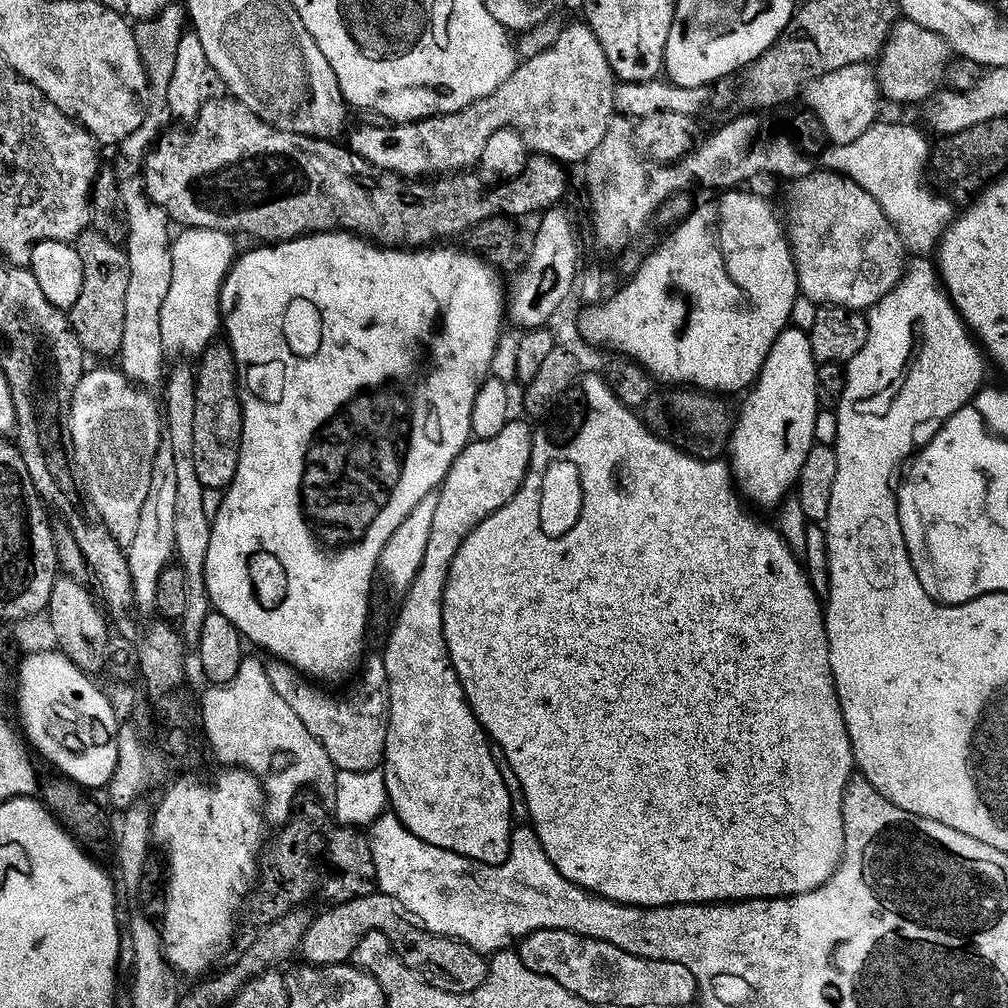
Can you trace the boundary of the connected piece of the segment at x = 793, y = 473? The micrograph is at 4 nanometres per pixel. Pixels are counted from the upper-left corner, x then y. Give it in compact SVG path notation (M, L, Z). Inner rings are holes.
M786 327L782 330L782 334L778 334L778 338L774 338L774 346L770 346L770 354L766 354L766 362L762 366L760 375L756 378L756 383L752 385L750 391L743 397L744 405L741 406L740 412L738 408L738 415L735 417L732 425L732 438L730 441L730 456L732 452L732 460L730 459L730 467L732 475L734 477L734 483L741 493L753 505L761 504L764 508L775 509L779 505L780 501L785 499L797 487L800 471L802 470L804 463L806 462L806 456L810 454L812 445L817 439L816 436L816 412L818 413L818 405L816 402L816 365L817 361L814 358L814 354L810 350L810 338L806 332L803 332L800 328Z

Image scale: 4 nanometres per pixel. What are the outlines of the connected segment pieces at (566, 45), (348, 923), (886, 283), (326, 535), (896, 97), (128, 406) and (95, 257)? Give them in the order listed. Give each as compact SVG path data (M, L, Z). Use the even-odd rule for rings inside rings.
M586 22L564 24L556 41L546 50L521 59L510 78L498 86L486 98L478 98L470 106L457 112L447 112L441 116L427 116L421 120L407 122L384 122L379 128L372 124L369 128L358 128L347 133L347 147L358 153L366 162L394 170L400 176L431 178L437 174L451 174L471 169L484 158L486 144L499 128L514 128L523 137L533 153L551 156L561 162L568 160L587 161L589 154L598 146L617 115L617 79L612 73L610 62L602 50L602 42Z
M382 891L371 892L368 896L359 896L353 900L347 900L341 904L332 904L325 912L317 911L313 915L310 926L302 938L298 949L299 955L310 964L342 964L352 960L352 951L358 946L358 942L366 934L381 932L392 944L392 951L403 960L406 966L410 966L419 972L424 979L434 986L438 986L447 992L469 992L478 986L488 977L488 960L485 953L474 950L466 942L457 940L454 936L439 936L437 932L430 932L421 926L413 917L405 912L402 905L392 896Z
M831 170L809 171L808 175L801 176L795 181L796 184L792 188L792 224L790 220L790 232L794 237L794 255L796 258L796 270L798 273L798 288L805 296L809 296L813 302L821 306L825 304L837 304L843 308L854 308L857 310L867 310L873 304L878 302L878 298L882 298L891 290L900 276L904 273L906 267L906 245L904 237L900 235L899 228L892 222L892 217L885 212L884 207L880 205L880 201L876 199L875 194L868 192L867 189L850 176L841 175L839 172Z
M345 230L335 232L314 232L306 236L295 236L293 240L281 240L279 242L268 242L264 248L252 248L249 252L241 251L236 259L232 261L224 284L220 288L220 310L226 314L222 320L223 331L228 331L226 342L232 350L232 357L236 360L236 371L242 381L242 407L244 409L244 425L240 435L240 457L238 458L238 470L234 478L223 489L220 500L220 509L215 509L211 517L212 533L210 534L210 550L206 550L206 562L204 563L204 585L208 590L208 598L211 607L217 612L226 614L230 622L239 630L241 637L253 640L260 648L265 648L269 657L277 660L285 660L288 664L294 665L299 672L316 682L328 682L324 680L344 680L352 671L355 673L361 667L364 652L364 631L368 628L368 599L372 596L372 579L377 579L380 555L398 522L422 502L426 494L437 491L444 475L450 470L454 458L467 444L473 435L471 428L471 411L474 408L475 396L480 387L490 376L492 370L492 359L494 358L494 346L498 342L500 333L506 324L506 284L500 276L483 260L483 255L472 250L460 248L436 248L440 246L420 246L415 250L409 250L404 246L381 246L371 239L360 234L353 234Z
M897 19L892 33L884 43L876 68L876 76L880 92L885 101L893 100L896 104L916 104L927 101L936 95L938 89L945 83L945 72L950 61L948 43L934 30L926 30L926 26L918 26L918 22Z
M119 367L112 368L96 368L85 371L80 377L78 386L74 386L74 394L72 395L72 405L68 411L67 435L70 437L70 460L74 465L74 476L78 481L78 488L88 495L90 503L96 507L99 523L104 524L110 530L110 534L122 546L126 546L130 542L134 542L134 534L138 527L138 514L142 514L142 502L146 502L146 490L150 490L150 466L154 466L154 454L158 450L162 439L162 408L151 391L145 390L132 383Z
M97 230L83 232L78 238L82 258L82 291L74 306L67 309L68 321L85 353L115 357L122 346L122 321L126 318L126 286L130 282L127 251L115 239Z

